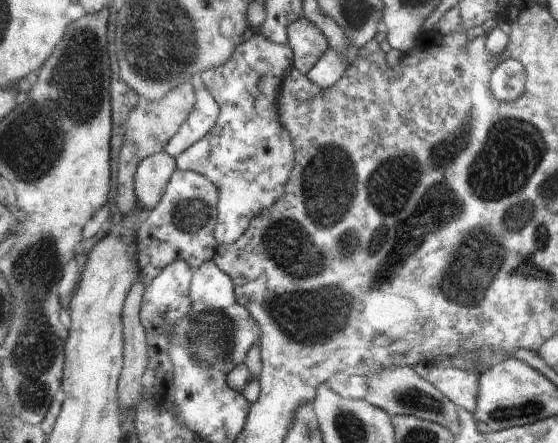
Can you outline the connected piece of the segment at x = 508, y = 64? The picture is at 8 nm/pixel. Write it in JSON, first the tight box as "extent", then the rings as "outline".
{"extent":[490,59,525,102],"outline":[[[516,59],[502,61],[490,75],[490,90],[495,99],[502,102],[515,102],[516,98],[524,92],[525,68]]]}

